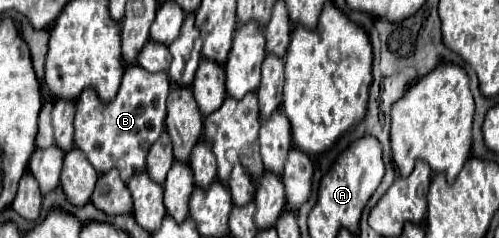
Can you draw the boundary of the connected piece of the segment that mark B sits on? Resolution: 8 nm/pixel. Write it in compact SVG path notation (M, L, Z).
M136 65L126 67L120 91L112 103L100 103L96 91L84 89L82 95L76 99L76 147L84 151L98 173L108 173L112 167L116 167L120 171L120 177L128 181L132 175L146 169L148 149L164 131L168 93L170 79L166 73L148 75L148 71Z

